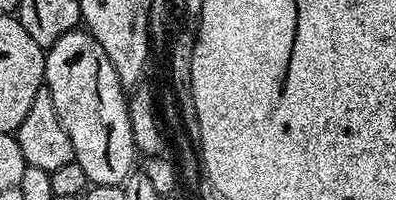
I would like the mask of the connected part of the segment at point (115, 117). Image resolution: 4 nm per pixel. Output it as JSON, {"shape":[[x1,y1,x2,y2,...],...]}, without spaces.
{"shape":[[87,30,67,31,58,37,58,41,54,41,52,47,47,48,44,56,44,81,50,89,50,97,54,97,54,109,62,121,62,129,66,129,70,137,72,158,78,165,82,165,89,184,123,184,137,166,138,152,134,145,134,133,130,133,126,89,121,85,114,65,110,65,106,49,102,49,102,45,98,45,98,41]]}

